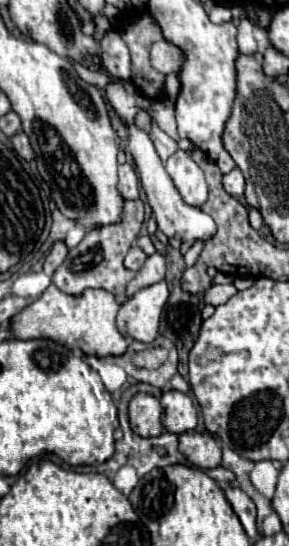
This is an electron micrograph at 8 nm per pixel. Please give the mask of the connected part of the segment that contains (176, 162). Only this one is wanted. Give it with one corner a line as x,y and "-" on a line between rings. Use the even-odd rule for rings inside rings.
176,150
166,162
166,172
170,174
178,194
190,206
202,206
208,198
208,186
202,168
184,152

